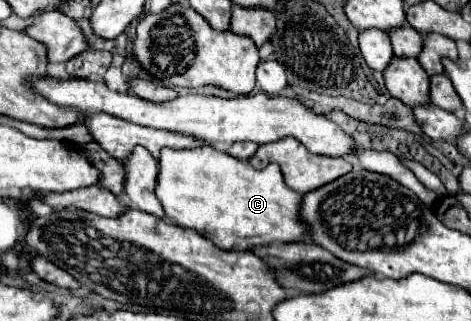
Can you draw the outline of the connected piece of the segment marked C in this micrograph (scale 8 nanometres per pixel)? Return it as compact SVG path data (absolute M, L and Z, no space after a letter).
M212 145L196 149L164 149L156 183L166 217L180 227L206 235L220 249L250 251L268 243L308 239L308 227L300 223L300 193L286 187L276 163L258 171Z

